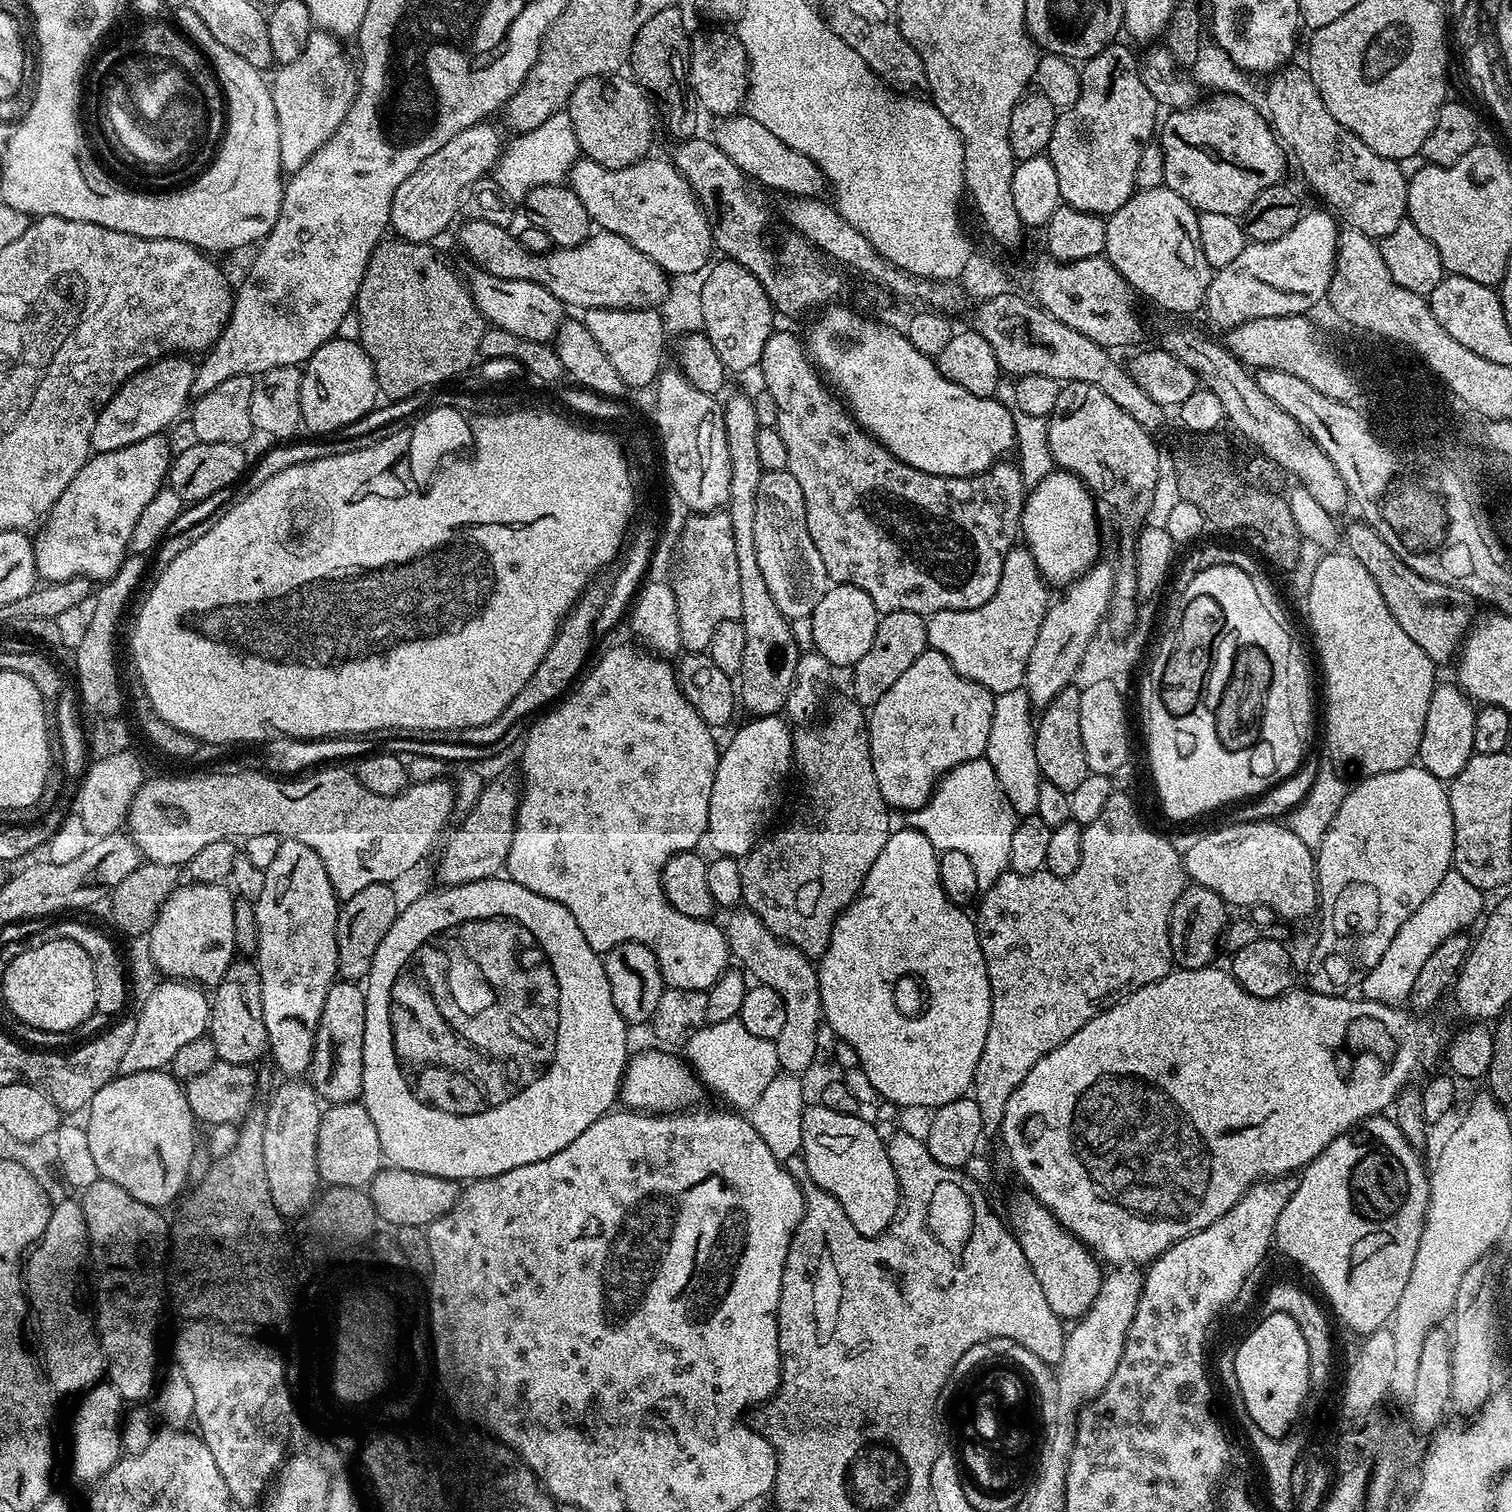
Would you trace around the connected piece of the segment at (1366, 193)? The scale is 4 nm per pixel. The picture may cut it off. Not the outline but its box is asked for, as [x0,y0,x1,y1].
[1264,66,1408,238]

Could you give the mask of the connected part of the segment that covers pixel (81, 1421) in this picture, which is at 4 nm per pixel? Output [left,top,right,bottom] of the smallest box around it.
[72,1382,122,1486]

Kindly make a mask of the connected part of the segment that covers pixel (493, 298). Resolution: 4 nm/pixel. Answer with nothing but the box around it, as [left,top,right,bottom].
[475,271,566,342]

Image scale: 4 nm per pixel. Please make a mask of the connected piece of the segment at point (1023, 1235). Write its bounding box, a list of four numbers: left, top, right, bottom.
[1007,1190,1101,1322]

